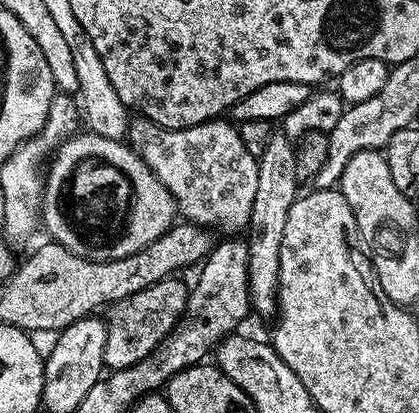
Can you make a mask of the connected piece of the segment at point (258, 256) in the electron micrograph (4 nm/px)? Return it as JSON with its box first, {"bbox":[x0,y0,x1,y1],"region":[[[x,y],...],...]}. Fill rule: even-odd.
{"bbox":[245,130,301,320],"region":[[[272,130],[265,144],[265,153],[258,155],[257,197],[253,197],[251,222],[245,231],[245,242],[249,249],[247,272],[249,273],[249,297],[251,311],[263,319],[274,320],[279,310],[279,254],[281,237],[285,237],[285,221],[301,191],[301,180],[297,177],[295,143],[282,130]]]}

